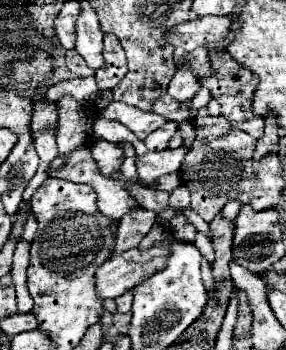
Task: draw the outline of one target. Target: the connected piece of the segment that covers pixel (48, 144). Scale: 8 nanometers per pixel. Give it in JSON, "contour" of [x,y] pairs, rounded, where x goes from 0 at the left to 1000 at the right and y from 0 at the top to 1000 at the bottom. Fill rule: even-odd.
{"contour":[[[133,289],[119,300],[112,391],[119,391],[119,420],[140,443],[140,477],[84,546],[84,574],[112,569],[112,551],[168,511],[168,471],[203,449],[203,426],[196,426],[196,403],[189,403],[203,317],[182,317],[182,311],[203,311],[203,306],[189,294],[161,294],[161,289]]]}

